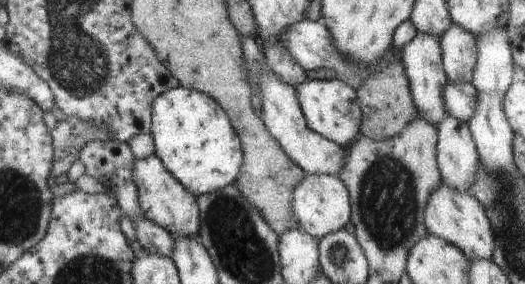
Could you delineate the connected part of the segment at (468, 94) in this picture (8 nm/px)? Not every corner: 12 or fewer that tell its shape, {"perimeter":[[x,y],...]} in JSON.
{"perimeter":[[449,81],[442,99],[448,114],[467,123],[477,106],[471,82]]}

